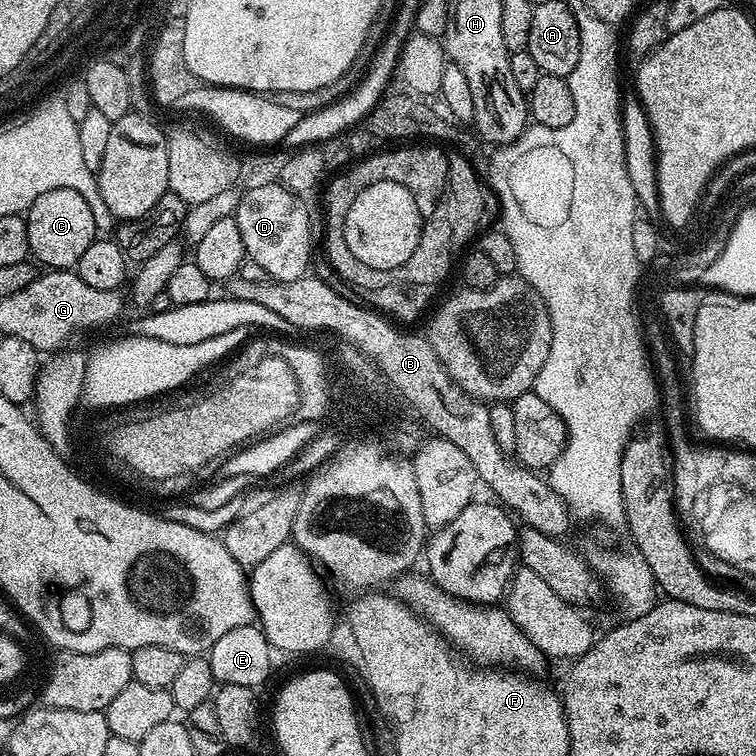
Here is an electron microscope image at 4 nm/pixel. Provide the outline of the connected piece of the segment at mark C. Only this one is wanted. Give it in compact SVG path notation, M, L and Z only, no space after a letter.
M59 188L46 190L46 194L34 198L26 213L26 238L31 259L37 265L45 264L43 267L48 270L72 270L86 246L98 239L98 233L86 198L78 190Z

